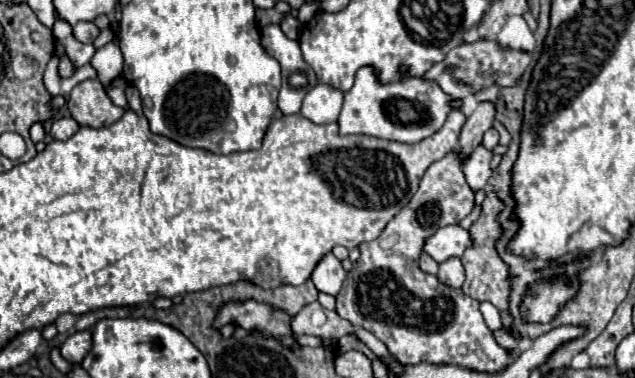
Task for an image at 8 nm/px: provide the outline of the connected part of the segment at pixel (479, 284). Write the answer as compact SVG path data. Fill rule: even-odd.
M488 193L484 203L482 203L482 211L480 217L472 223L472 227L468 229L470 237L472 237L472 245L466 249L466 253L462 255L462 265L466 269L466 281L462 285L462 291L478 301L490 301L492 305L498 307L502 323L506 329L510 329L510 313L508 313L508 293L510 293L510 281L508 281L508 267L500 261L500 257L496 257L496 249L494 249L494 241L496 237L500 237L502 229L496 223L496 215L500 213L502 203L494 193Z

